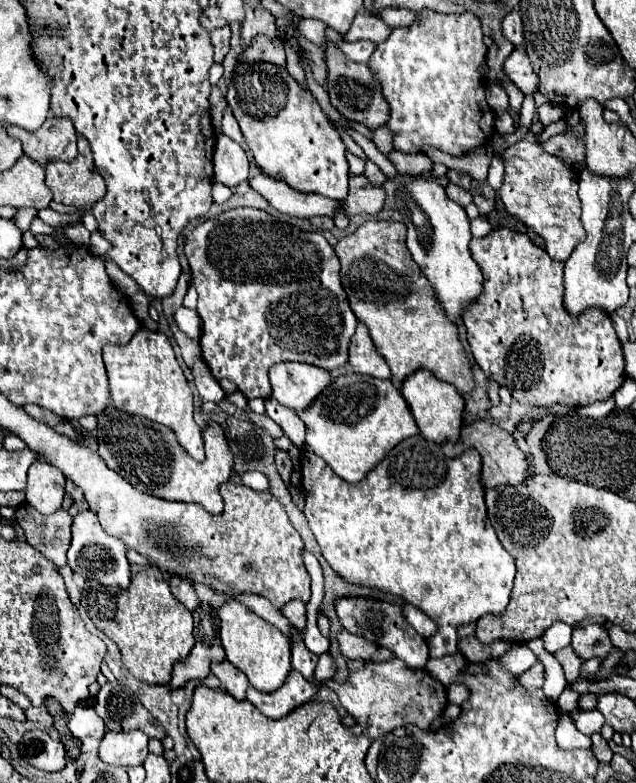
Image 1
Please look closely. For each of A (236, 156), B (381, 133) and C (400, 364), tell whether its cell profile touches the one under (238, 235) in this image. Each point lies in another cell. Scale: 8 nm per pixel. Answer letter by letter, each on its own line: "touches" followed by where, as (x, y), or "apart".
A: apart
B: apart
C: touches (342, 285)

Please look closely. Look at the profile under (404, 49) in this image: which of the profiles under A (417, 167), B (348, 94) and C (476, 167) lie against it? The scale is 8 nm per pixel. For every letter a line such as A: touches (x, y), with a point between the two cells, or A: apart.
A: touches (408, 154)
B: touches (380, 90)
C: touches (452, 154)

